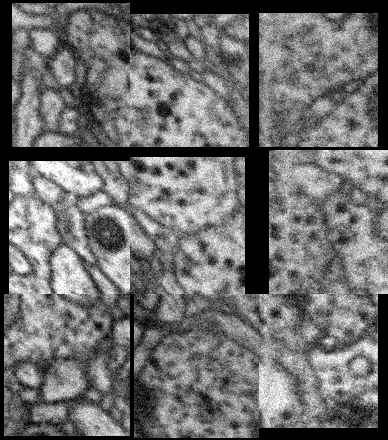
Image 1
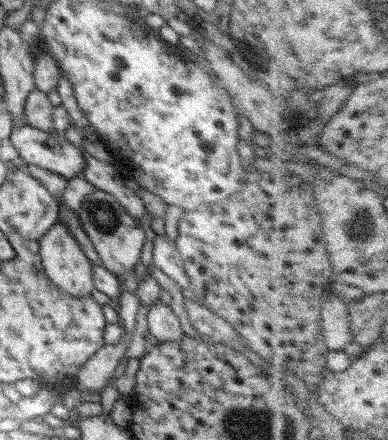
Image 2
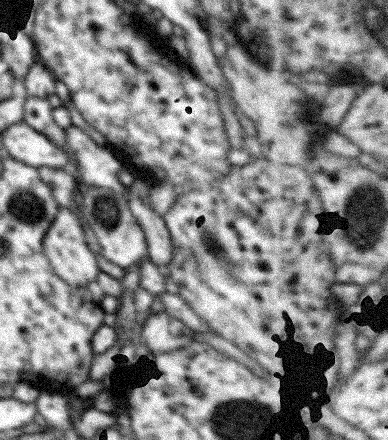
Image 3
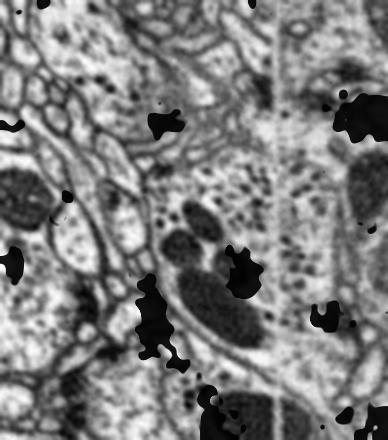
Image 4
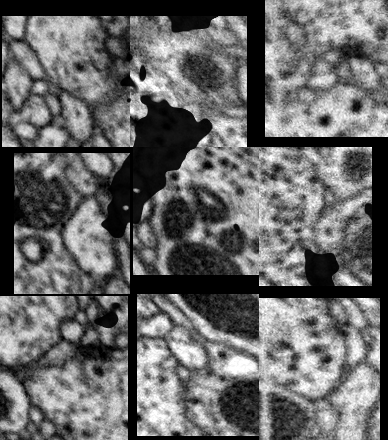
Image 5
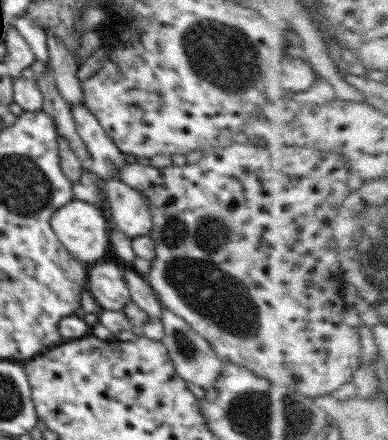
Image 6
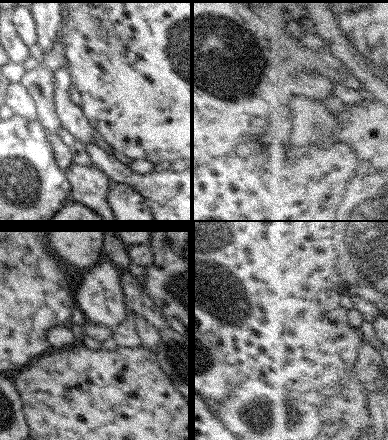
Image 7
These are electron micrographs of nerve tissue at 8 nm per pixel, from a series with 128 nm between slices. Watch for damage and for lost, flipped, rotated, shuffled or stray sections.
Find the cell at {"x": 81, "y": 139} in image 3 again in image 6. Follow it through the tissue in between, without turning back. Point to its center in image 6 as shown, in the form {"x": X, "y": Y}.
{"x": 63, "y": 66}

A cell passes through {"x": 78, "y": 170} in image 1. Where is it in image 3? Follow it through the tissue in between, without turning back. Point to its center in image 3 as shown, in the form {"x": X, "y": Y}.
{"x": 25, "y": 144}

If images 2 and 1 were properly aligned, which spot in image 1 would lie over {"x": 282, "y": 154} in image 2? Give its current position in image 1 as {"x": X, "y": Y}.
{"x": 292, "y": 157}

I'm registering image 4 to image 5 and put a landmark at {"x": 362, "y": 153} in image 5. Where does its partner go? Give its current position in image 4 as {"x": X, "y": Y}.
{"x": 380, "y": 154}

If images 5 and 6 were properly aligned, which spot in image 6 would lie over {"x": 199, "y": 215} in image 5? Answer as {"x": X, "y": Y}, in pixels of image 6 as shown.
{"x": 197, "y": 236}

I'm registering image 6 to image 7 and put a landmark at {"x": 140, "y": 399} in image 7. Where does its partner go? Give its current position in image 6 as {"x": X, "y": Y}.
{"x": 147, "y": 388}

